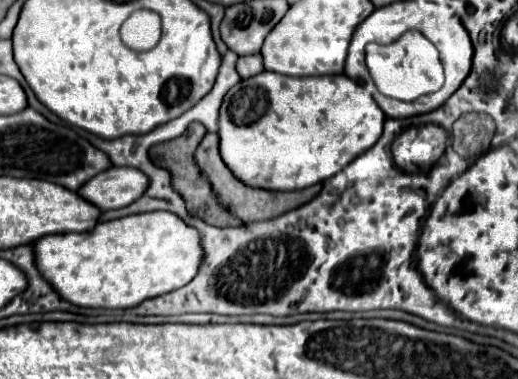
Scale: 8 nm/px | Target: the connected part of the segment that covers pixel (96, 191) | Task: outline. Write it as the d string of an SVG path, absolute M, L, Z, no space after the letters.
M109 167L91 177L77 193L101 211L107 211L125 207L139 199L139 195L147 189L147 183L147 177L139 169Z

